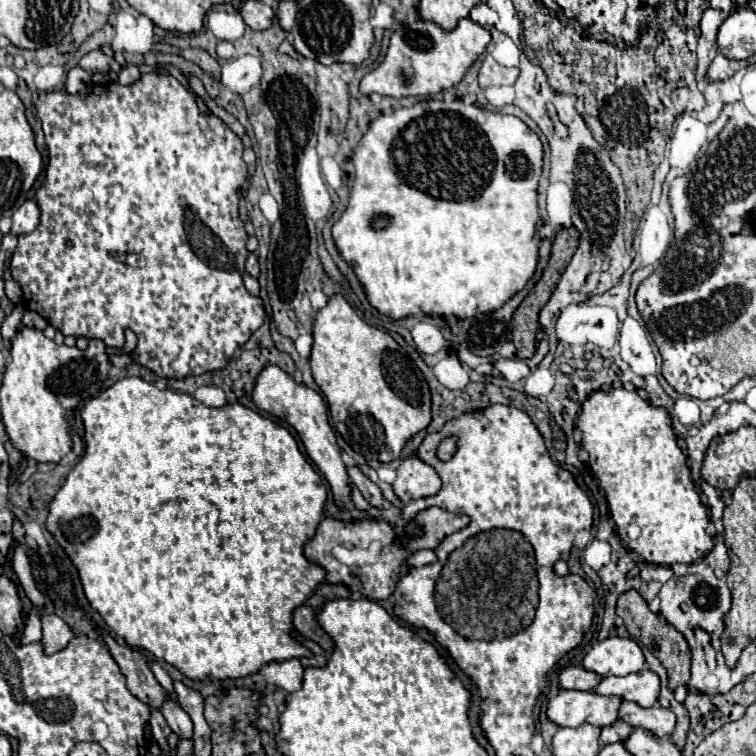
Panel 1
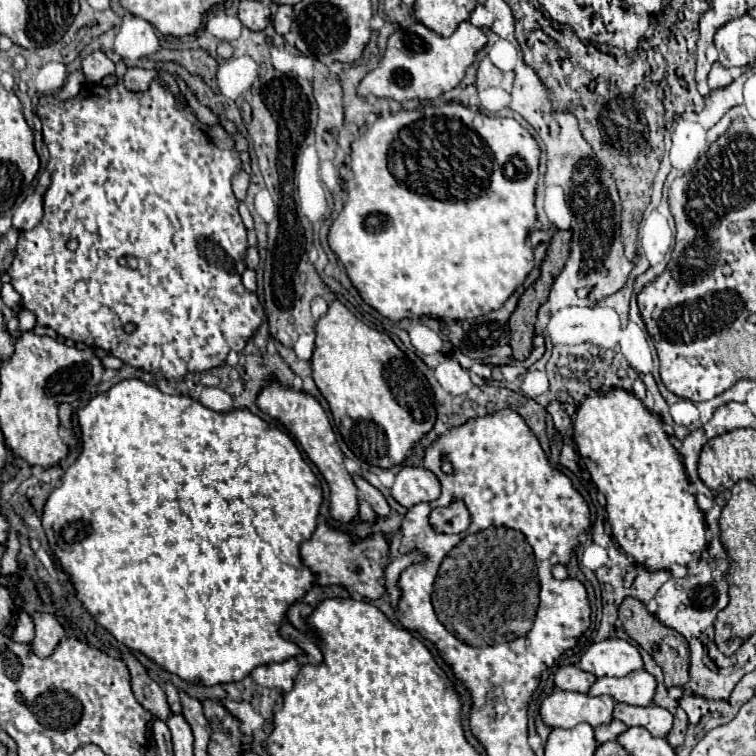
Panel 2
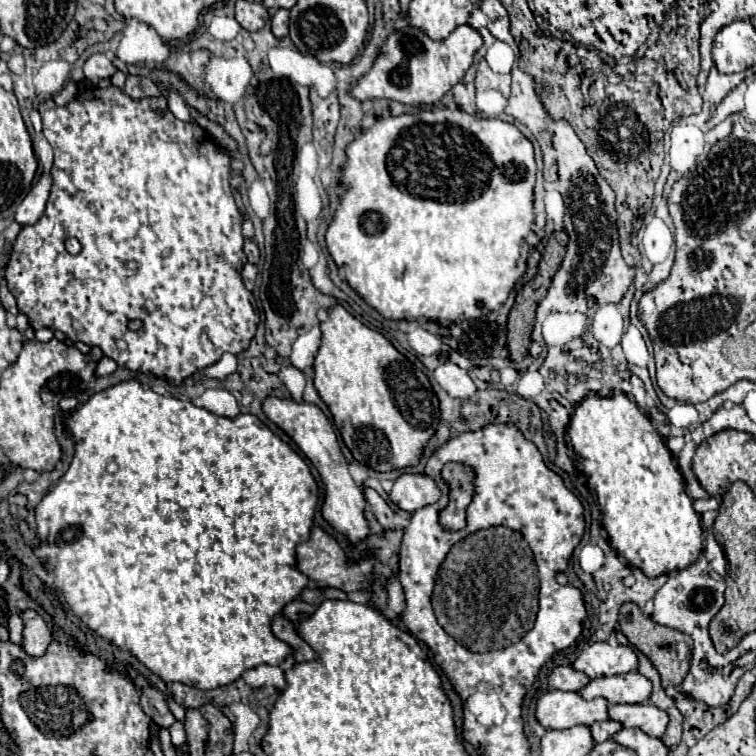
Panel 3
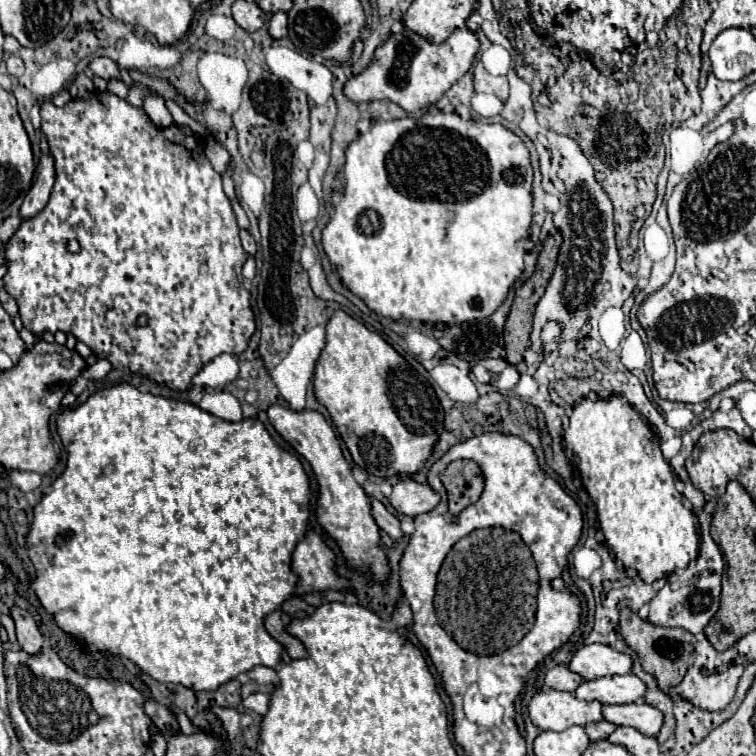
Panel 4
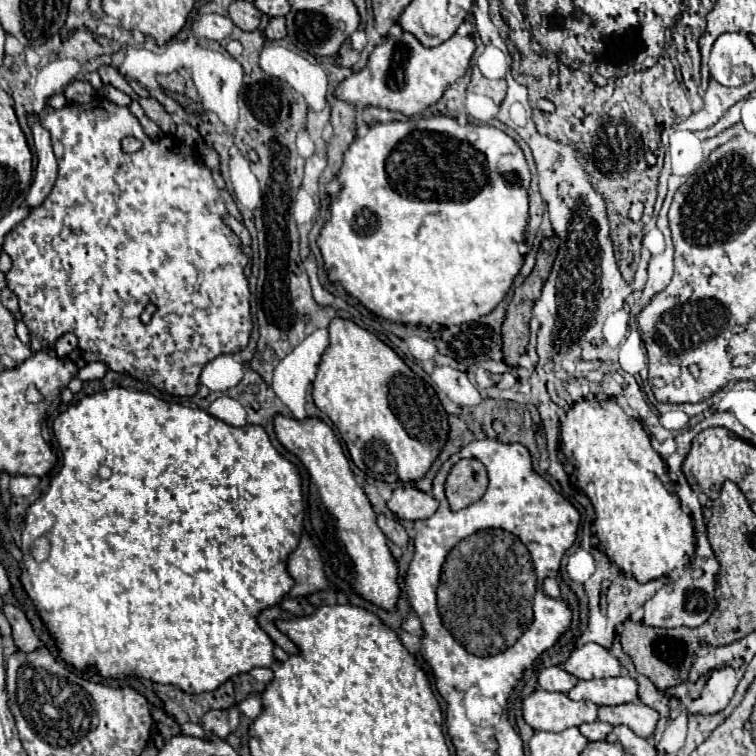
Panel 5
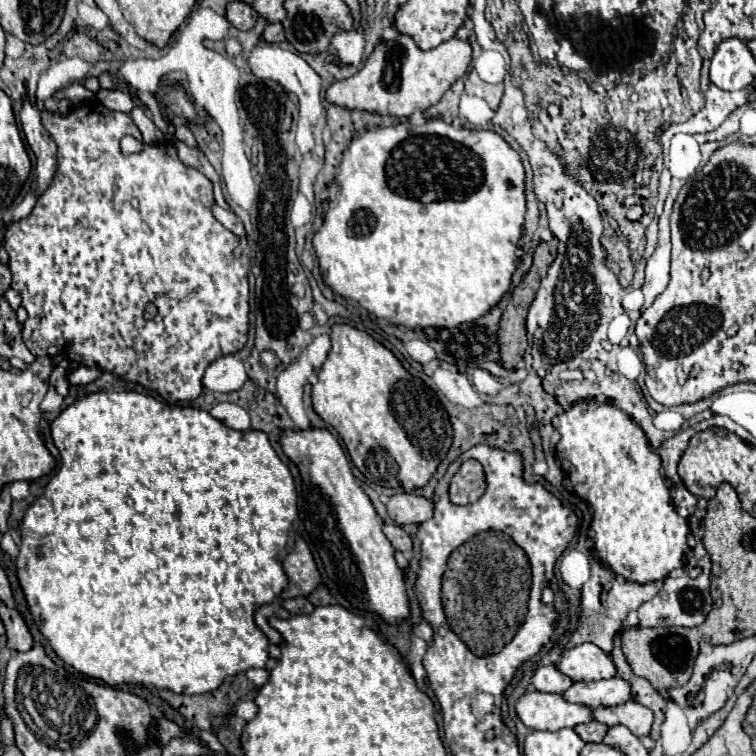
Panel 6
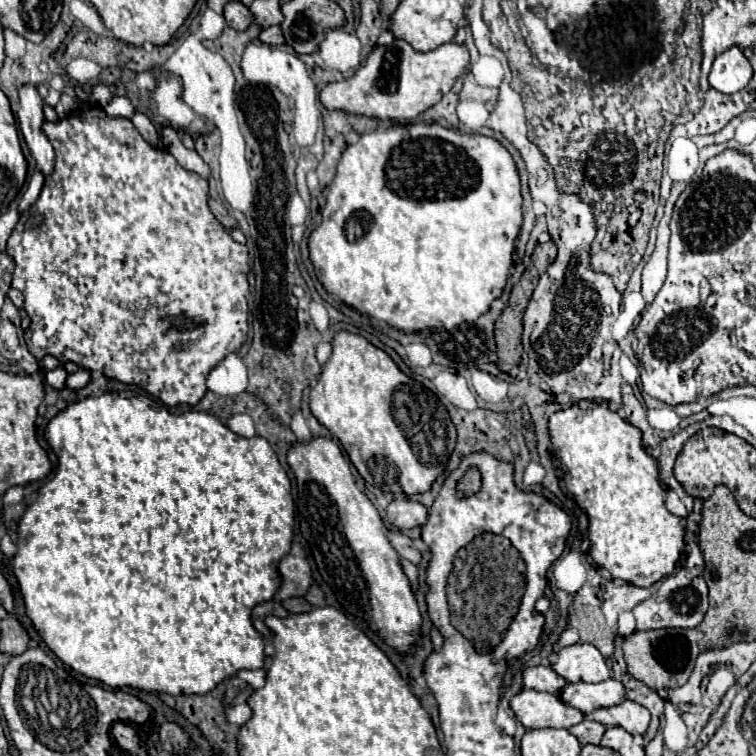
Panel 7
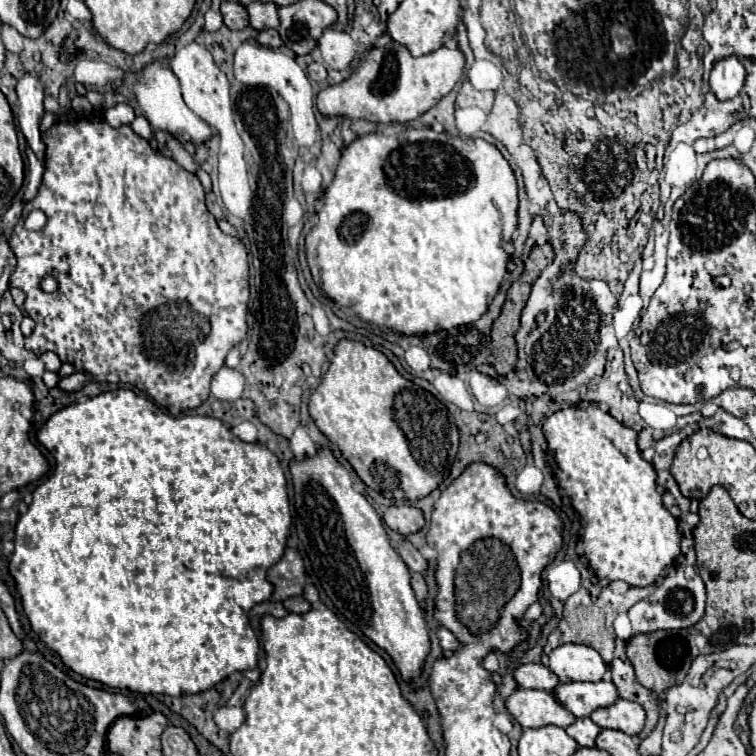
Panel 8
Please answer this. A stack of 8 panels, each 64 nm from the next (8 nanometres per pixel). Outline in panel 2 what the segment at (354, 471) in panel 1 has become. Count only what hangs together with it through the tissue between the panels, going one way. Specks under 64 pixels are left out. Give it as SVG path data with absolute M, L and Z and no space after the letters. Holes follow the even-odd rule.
M354 478L354 482L356 482L358 490L360 490L362 500L366 500L372 506L372 510L376 512L376 516L378 518L388 518L390 516L390 506L388 506L386 498L374 486L370 486L364 478Z

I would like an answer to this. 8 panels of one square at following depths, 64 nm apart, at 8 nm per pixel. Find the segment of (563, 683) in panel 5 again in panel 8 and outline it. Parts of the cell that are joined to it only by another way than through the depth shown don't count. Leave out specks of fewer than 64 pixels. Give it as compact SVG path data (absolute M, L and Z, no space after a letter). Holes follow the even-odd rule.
M522 664L514 670L514 680L520 688L538 688L552 692L552 688L560 682L554 672L550 672L544 664Z

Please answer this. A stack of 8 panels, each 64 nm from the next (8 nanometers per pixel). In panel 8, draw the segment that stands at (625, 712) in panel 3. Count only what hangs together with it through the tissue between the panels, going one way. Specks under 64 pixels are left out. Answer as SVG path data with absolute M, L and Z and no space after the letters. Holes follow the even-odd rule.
M618 698L612 706L598 708L590 714L590 720L600 728L620 730L626 734L638 734L644 726L644 718L646 718L644 708L624 698Z

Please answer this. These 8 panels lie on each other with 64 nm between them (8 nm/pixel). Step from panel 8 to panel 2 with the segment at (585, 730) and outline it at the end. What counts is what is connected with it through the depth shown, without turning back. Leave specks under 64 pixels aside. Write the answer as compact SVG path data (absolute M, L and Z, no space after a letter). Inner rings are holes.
M612 720L608 724L600 724L594 728L594 736L598 744L604 744L608 740L616 740L618 734L622 734L626 730L626 724L622 724L620 720Z

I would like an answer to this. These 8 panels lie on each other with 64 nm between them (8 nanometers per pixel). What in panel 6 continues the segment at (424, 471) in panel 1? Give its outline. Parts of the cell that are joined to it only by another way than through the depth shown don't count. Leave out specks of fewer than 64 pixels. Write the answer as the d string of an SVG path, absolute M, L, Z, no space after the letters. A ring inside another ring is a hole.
M406 492L396 494L390 498L386 508L388 508L388 516L398 526L422 524L428 518L432 518L432 502L426 498L420 498L416 494L406 494Z

